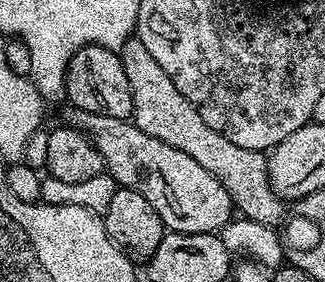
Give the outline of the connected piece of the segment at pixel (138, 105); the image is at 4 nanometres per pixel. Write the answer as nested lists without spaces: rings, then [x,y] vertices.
[[[132,35],[123,43],[120,56],[124,63],[124,75],[128,75],[128,87],[132,87],[134,125],[140,127],[140,131],[152,135],[152,139],[160,139],[160,143],[168,143],[168,147],[184,151],[184,155],[196,159],[196,163],[200,163],[208,175],[220,179],[224,191],[228,191],[235,210],[241,216],[256,219],[256,223],[277,226],[284,217],[284,201],[270,186],[267,154],[257,149],[236,147],[232,139],[220,131],[212,131],[212,127],[200,119],[200,111],[196,111],[196,107],[188,103],[180,91],[176,91],[176,83],[168,71],[164,71],[164,67],[152,59],[148,47],[140,43],[138,36]]]

